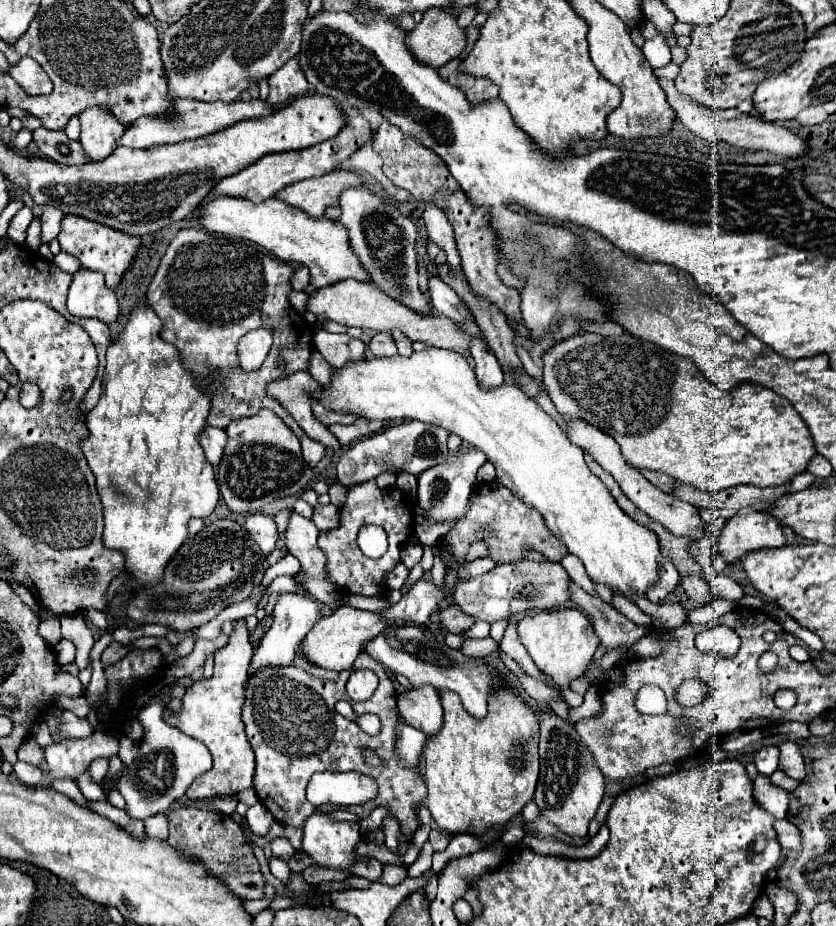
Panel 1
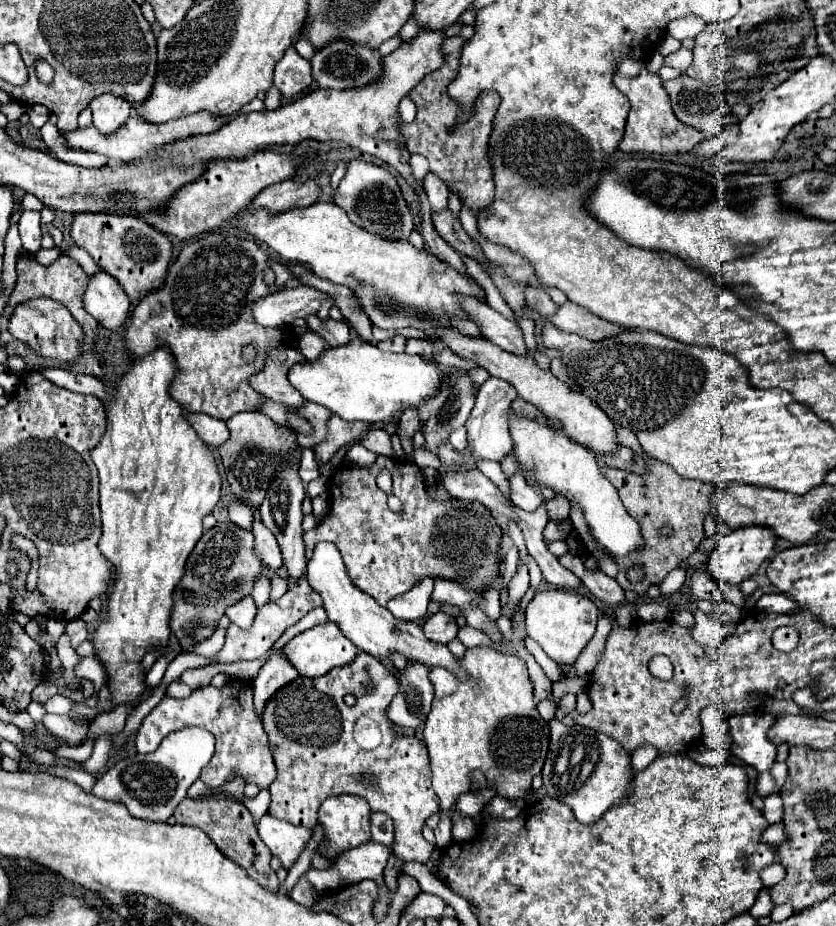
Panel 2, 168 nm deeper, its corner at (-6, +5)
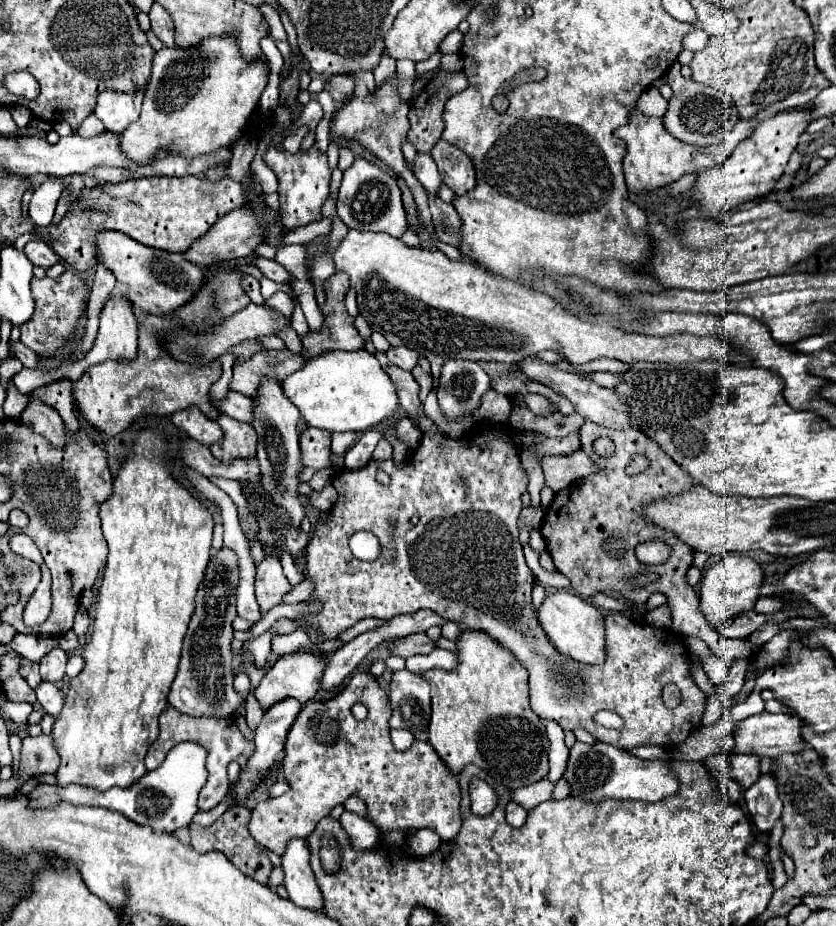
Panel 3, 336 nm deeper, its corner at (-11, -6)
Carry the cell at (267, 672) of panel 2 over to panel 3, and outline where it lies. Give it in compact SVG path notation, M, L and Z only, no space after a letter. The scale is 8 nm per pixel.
M284 700L284 704L276 704L276 708L270 708L262 722L258 724L256 732L254 732L254 746L256 746L256 752L248 758L246 766L240 770L240 776L238 780L234 782L234 788L232 788L232 804L242 804L250 792L254 792L256 786L260 786L266 778L268 778L268 772L276 766L278 762L278 756L284 752L284 744L286 744L286 736L288 736L288 730L292 728L294 720L296 720L296 714L300 712L300 702L298 700Z

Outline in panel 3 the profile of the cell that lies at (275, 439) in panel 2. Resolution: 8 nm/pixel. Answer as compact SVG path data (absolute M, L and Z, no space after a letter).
M224 414L216 418L220 424L224 438L218 444L212 444L210 450L216 458L228 462L234 458L252 458L256 456L256 432L252 432L252 426L246 422L232 420Z

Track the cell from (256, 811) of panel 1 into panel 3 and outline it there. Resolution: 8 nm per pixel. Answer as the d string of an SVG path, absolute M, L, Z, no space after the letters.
M304 838L288 842L288 848L282 856L282 870L286 874L284 886L296 906L308 910L324 908L324 896L314 880L314 872L310 868L310 852Z

